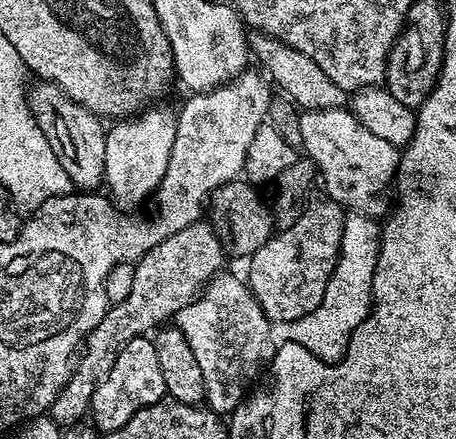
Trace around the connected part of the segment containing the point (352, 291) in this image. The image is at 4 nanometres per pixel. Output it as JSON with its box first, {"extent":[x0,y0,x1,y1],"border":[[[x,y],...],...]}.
{"extent":[286,213,381,362],"border":[[[348,213],[343,219],[339,260],[335,264],[333,276],[327,282],[325,296],[321,296],[321,304],[317,304],[309,316],[303,316],[286,327],[286,337],[290,341],[301,344],[301,348],[313,352],[313,356],[322,362],[339,361],[351,334],[371,313],[371,289],[373,272],[377,268],[380,233],[381,226],[376,219],[364,214]]]}

